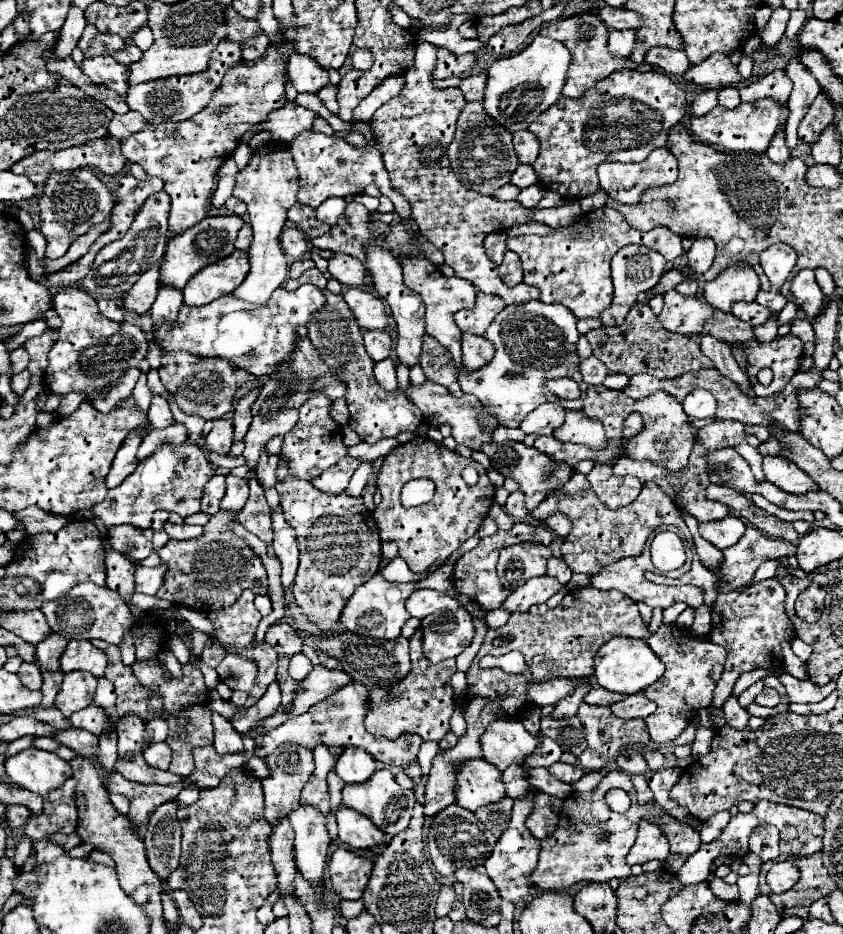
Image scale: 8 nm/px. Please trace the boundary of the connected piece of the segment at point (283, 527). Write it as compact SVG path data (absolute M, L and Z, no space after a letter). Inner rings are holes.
M277 506L271 514L273 518L273 550L277 554L277 558L281 560L281 580L283 586L291 586L295 580L295 572L297 572L297 564L299 564L299 550L297 550L297 542L295 542L295 530L287 524L287 520L283 518L283 510Z

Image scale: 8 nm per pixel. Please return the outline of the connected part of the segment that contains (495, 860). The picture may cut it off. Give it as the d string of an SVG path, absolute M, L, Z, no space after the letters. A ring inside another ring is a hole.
M531 790L523 800L515 800L513 818L495 844L493 854L487 858L487 862L483 866L475 868L478 872L487 874L495 882L499 894L509 902L523 900L533 890L529 876L535 870L535 866L531 866L531 864L537 864L535 860L537 860L537 854L540 852L540 841L525 828L525 818L529 816L529 812L533 808L533 798L535 798L535 790Z

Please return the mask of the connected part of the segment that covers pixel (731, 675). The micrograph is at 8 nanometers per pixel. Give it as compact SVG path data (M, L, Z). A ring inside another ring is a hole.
M775 578L753 584L745 592L719 594L711 610L713 610L713 628L709 640L727 650L725 672L713 694L713 706L721 708L723 702L731 696L739 674L755 668L765 668L769 672L779 672L783 668L781 642L783 640L791 642L795 638L795 630L785 614L785 590Z

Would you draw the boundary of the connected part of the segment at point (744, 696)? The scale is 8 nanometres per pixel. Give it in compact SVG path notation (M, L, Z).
M759 680L759 682L755 682L755 684L751 686L751 688L747 688L745 692L741 692L741 694L737 696L737 700L739 700L739 704L741 704L743 708L747 708L747 706L749 706L749 704L751 704L751 702L755 700L755 696L757 696L757 694L759 694L761 690L763 690L763 682Z

